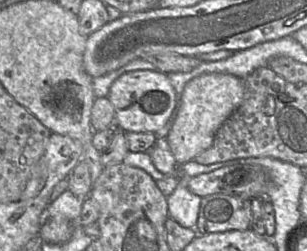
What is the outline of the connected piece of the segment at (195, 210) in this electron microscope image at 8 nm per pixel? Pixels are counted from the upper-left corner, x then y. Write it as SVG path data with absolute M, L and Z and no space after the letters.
M180 167L174 171L174 175L179 177L179 181L174 191L166 198L169 218L182 227L192 229L196 235L203 235L196 226L202 197L189 191L187 183L191 177L184 175Z

